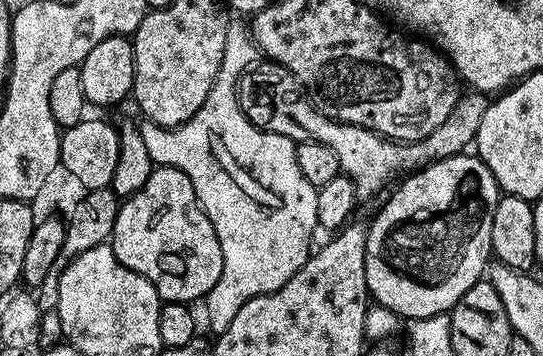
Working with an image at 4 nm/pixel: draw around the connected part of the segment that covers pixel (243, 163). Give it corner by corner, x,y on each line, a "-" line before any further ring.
231,22
226,32
222,64
208,97
204,97
204,105
200,105
193,117
179,127
158,127
149,121
143,122
144,125
140,127
148,157
152,157
159,167
175,167
186,174
188,181
192,181
192,189
196,189
199,205
204,209
208,221
212,221
212,229
216,229
224,269
220,273
220,281
212,285
204,300
206,319
215,336
222,335
224,329
232,325
232,317
240,313
249,299
280,289
304,266
312,254
310,238
314,231
319,230
316,217
318,193
300,173
300,165
296,165
295,140
287,135
261,131
248,121
248,117
244,117
238,104
238,77
248,67
246,43
248,47
247,28

